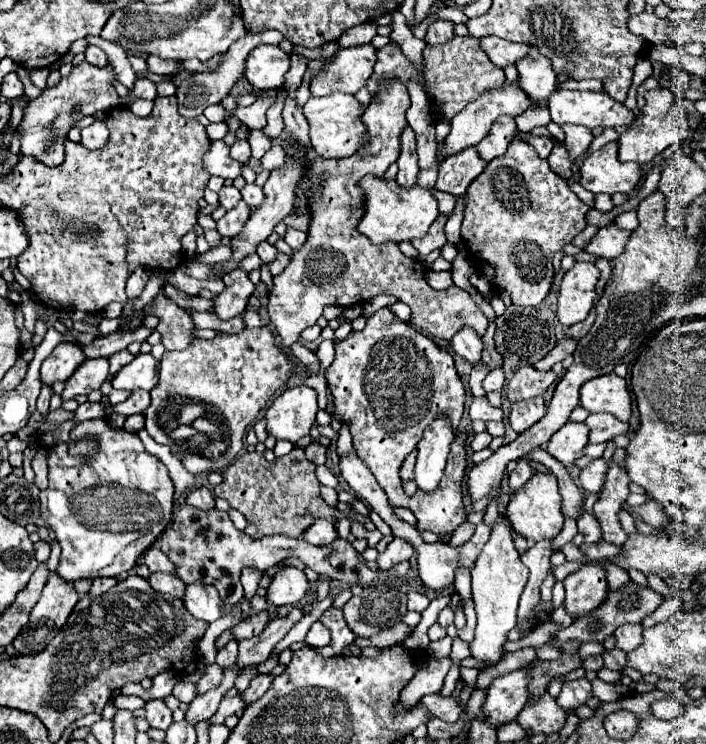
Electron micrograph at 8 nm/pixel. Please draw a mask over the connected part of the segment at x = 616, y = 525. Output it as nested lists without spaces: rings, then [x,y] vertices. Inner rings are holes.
[[[608,460],[608,472],[606,472],[606,482],[604,482],[604,492],[600,500],[594,504],[594,516],[602,528],[602,538],[606,542],[611,542],[618,546],[627,540],[627,534],[623,530],[618,510],[622,502],[628,496],[628,484],[630,478],[624,468],[620,468],[614,460]]]

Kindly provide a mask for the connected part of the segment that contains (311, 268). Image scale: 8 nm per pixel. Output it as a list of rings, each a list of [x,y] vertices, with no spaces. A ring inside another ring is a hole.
[[[382,80],[376,100],[372,100],[364,112],[364,124],[368,126],[368,134],[370,134],[368,146],[364,146],[364,150],[358,150],[356,154],[352,154],[348,158],[316,158],[308,164],[308,178],[300,184],[300,188],[308,196],[308,204],[312,210],[308,242],[292,256],[286,270],[282,274],[274,276],[274,286],[268,296],[270,322],[272,322],[272,326],[280,338],[280,344],[284,348],[290,348],[294,342],[298,342],[300,332],[304,328],[316,324],[316,320],[322,316],[324,306],[336,304],[336,306],[346,308],[350,304],[366,304],[368,300],[372,300],[378,294],[392,294],[392,296],[400,298],[404,304],[408,304],[412,308],[410,324],[428,332],[430,336],[450,340],[456,334],[456,330],[460,330],[460,326],[472,326],[480,336],[484,336],[488,318],[474,304],[474,300],[470,298],[468,292],[464,292],[458,286],[450,286],[448,290],[442,290],[442,292],[430,288],[426,282],[426,266],[422,262],[418,262],[414,258],[406,258],[400,252],[396,242],[372,244],[364,234],[360,234],[356,230],[356,222],[362,216],[362,202],[364,202],[362,190],[358,188],[358,180],[366,174],[382,176],[388,170],[388,166],[392,162],[396,162],[396,158],[400,154],[398,136],[400,136],[400,130],[406,126],[404,114],[406,114],[408,106],[410,106],[410,96],[408,96],[406,88],[402,86],[402,82],[400,80],[390,80],[390,82]]]

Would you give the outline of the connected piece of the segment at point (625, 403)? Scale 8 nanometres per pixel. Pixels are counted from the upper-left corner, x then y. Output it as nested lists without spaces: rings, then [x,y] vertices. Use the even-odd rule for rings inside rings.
[[[614,372],[588,380],[580,388],[580,406],[588,412],[608,412],[618,420],[628,422],[632,414],[632,398],[626,380]]]

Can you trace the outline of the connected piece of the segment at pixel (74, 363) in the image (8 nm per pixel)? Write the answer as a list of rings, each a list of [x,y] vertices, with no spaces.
[[[60,342],[52,354],[42,362],[40,376],[44,384],[54,384],[58,380],[66,382],[70,374],[84,362],[84,352],[76,342]]]

